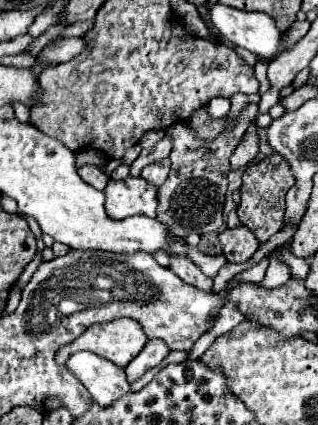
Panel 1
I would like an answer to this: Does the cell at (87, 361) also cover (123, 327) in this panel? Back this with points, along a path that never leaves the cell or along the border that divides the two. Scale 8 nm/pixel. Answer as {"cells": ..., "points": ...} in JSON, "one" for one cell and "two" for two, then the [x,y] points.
{"cells":"two","points":[[65,366],[68,358],[72,354],[76,354],[76,352],[94,352],[94,354],[114,362],[114,364],[121,368]]}

